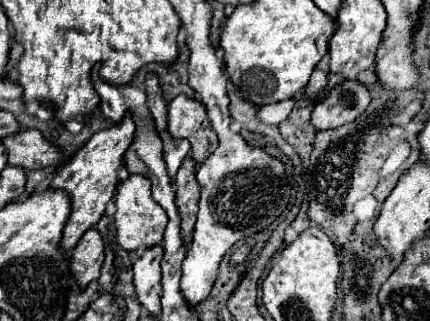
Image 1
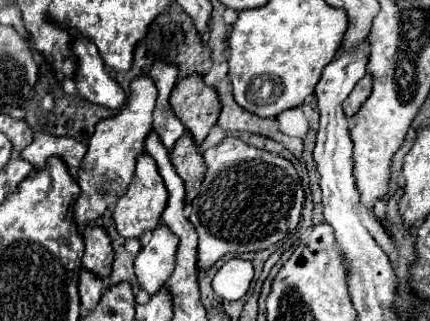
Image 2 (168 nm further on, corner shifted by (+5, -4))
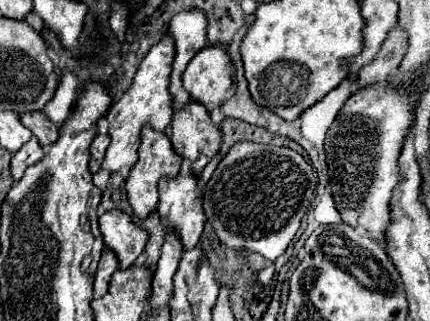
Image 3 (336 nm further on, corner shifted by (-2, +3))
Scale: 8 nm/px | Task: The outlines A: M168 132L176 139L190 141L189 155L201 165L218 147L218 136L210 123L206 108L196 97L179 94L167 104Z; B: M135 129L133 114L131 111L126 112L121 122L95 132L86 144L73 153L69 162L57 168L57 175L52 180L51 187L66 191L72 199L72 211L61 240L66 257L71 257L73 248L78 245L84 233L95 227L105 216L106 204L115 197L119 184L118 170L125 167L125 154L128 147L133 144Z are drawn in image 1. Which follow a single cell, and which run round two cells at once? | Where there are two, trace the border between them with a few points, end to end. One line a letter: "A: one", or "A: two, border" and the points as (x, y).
A: one
B: one

